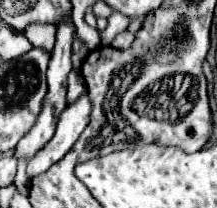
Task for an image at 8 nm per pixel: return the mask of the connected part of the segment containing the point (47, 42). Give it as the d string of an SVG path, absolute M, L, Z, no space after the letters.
M47 23L29 25L25 29L25 37L29 39L29 43L33 47L39 47L43 51L51 51L51 47L55 47L55 25L47 25Z

